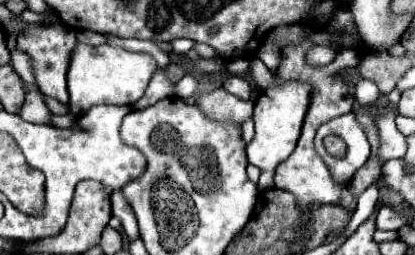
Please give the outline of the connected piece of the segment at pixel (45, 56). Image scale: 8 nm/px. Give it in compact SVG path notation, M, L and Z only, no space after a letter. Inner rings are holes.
M59 21L53 25L31 25L17 39L17 49L27 53L33 63L33 75L39 91L43 95L55 97L61 103L69 101L67 69L69 69L69 61L75 51L75 45L77 45L76 30Z

